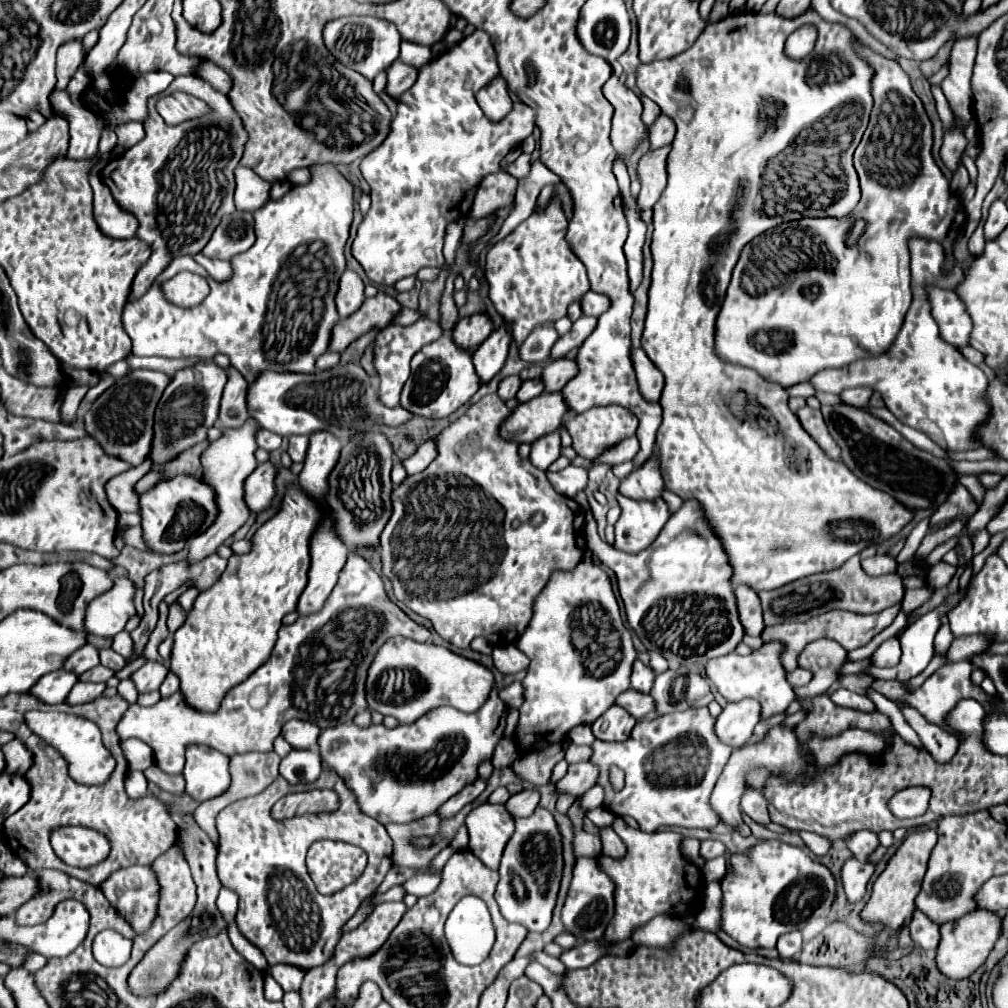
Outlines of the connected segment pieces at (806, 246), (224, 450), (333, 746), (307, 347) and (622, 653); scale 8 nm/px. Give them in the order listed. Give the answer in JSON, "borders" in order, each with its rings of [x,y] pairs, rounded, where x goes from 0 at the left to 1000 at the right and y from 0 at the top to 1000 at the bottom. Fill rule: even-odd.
{"borders":[[[[847,37],[845,47],[867,70],[867,108],[861,128],[847,152],[847,166],[855,186],[853,201],[835,217],[780,219],[744,239],[726,269],[720,297],[710,314],[710,352],[718,360],[748,366],[760,378],[774,380],[776,384],[802,378],[819,364],[839,364],[845,358],[883,346],[905,299],[901,237],[911,233],[933,239],[938,247],[938,263],[944,265],[948,261],[948,233],[944,235],[944,232],[950,232],[950,226],[952,232],[958,221],[952,195],[942,189],[940,178],[925,156],[925,120],[917,102],[905,90],[901,72],[891,61],[869,53],[851,37]]],[[[244,418],[244,422],[240,422],[240,426],[226,426],[222,428],[222,432],[216,438],[210,438],[206,441],[206,445],[200,449],[200,467],[198,473],[204,481],[208,481],[214,489],[214,501],[216,501],[216,511],[212,515],[212,519],[198,529],[196,533],[192,533],[192,537],[188,537],[188,551],[187,557],[198,557],[200,553],[206,553],[208,549],[214,549],[214,545],[226,537],[248,513],[248,507],[240,495],[242,491],[242,475],[252,467],[254,463],[254,455],[252,455],[252,447],[256,445],[254,438],[252,438],[252,430],[258,426],[258,422],[254,418]]],[[[494,686],[486,689],[486,695],[474,703],[474,707],[454,707],[454,703],[438,701],[429,703],[423,711],[417,711],[409,719],[395,719],[391,723],[383,723],[381,719],[367,719],[363,723],[353,721],[351,717],[333,719],[331,723],[323,723],[315,731],[319,755],[329,761],[343,777],[343,781],[351,787],[357,805],[365,811],[383,816],[407,816],[411,813],[419,813],[431,807],[440,795],[452,789],[462,779],[474,773],[474,759],[478,755],[488,753],[492,739],[496,737],[502,723],[502,707],[504,701],[494,691]],[[399,753],[395,763],[389,763],[389,755]]],[[[331,162],[310,164],[308,174],[306,184],[294,184],[280,197],[266,199],[262,205],[252,209],[254,241],[244,251],[230,257],[230,275],[226,279],[218,281],[206,275],[202,265],[198,265],[190,255],[177,255],[155,275],[147,291],[123,305],[121,320],[131,336],[133,352],[208,358],[220,350],[228,354],[230,362],[244,378],[252,378],[252,374],[262,366],[312,370],[313,356],[323,350],[327,326],[335,318],[331,293],[335,289],[335,277],[343,267],[341,243],[349,221],[351,186]],[[179,269],[196,271],[208,283],[208,293],[190,307],[171,303],[161,289],[161,281]]],[[[587,553],[577,555],[565,566],[550,566],[546,570],[542,582],[530,594],[528,614],[514,632],[512,642],[526,654],[524,668],[518,676],[522,688],[516,701],[516,717],[512,721],[516,743],[538,743],[538,739],[556,737],[571,719],[587,719],[593,709],[609,699],[615,688],[625,684],[625,664],[633,652],[627,632],[617,618],[605,572]]]]}

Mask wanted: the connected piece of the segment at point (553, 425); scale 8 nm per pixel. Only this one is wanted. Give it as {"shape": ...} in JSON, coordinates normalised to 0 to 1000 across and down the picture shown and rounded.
{"shape":[[[538,390],[508,406],[506,414],[496,420],[494,430],[500,436],[514,439],[528,439],[534,434],[554,426],[562,412],[562,400],[556,390]]]}

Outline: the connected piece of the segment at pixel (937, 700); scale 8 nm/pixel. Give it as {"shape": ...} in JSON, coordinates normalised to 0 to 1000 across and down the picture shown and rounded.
{"shape":[[[952,656],[952,658],[944,658],[944,660],[933,662],[929,668],[925,668],[925,670],[915,678],[915,682],[911,682],[911,684],[905,686],[905,688],[899,688],[897,682],[895,682],[891,676],[875,676],[875,674],[871,674],[871,676],[865,678],[865,682],[867,682],[869,686],[873,686],[877,691],[885,693],[885,695],[899,695],[901,699],[909,701],[921,715],[931,717],[931,721],[942,725],[942,721],[938,721],[938,717],[937,717],[937,711],[938,711],[938,707],[940,707],[952,693],[968,693],[968,695],[974,695],[974,699],[978,699],[978,703],[984,705],[984,695],[986,695],[986,691],[980,691],[972,682],[966,682],[966,680],[962,678],[962,668],[964,668],[964,658],[962,658],[962,656]]]}

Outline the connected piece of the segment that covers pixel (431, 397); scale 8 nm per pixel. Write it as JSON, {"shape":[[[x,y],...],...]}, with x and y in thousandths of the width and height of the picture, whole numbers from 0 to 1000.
{"shape":[[[438,332],[435,338],[421,342],[409,354],[409,370],[399,384],[397,404],[413,414],[438,416],[458,404],[474,388],[474,384],[476,378],[470,370],[468,348],[452,344],[446,332]]]}

